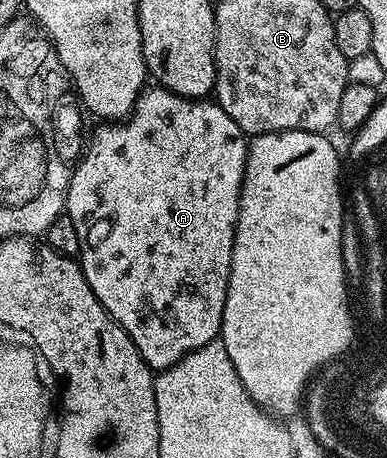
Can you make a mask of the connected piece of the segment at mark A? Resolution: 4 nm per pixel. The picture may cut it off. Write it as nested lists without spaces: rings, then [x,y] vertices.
[[[154,84],[143,89],[142,95],[136,100],[134,111],[128,120],[119,120],[113,124],[102,124],[94,135],[89,135],[88,145],[79,157],[77,166],[73,168],[70,187],[66,193],[65,217],[72,220],[76,228],[76,236],[80,240],[77,257],[80,259],[82,274],[88,280],[88,288],[96,296],[96,300],[112,316],[116,324],[136,344],[140,356],[155,372],[167,370],[176,364],[188,352],[196,348],[204,348],[204,344],[215,341],[222,332],[222,317],[224,316],[224,300],[228,296],[228,280],[232,268],[232,248],[234,233],[238,223],[238,209],[242,195],[242,181],[246,171],[246,152],[248,136],[220,108],[214,100],[195,100],[173,94],[163,86]]]

